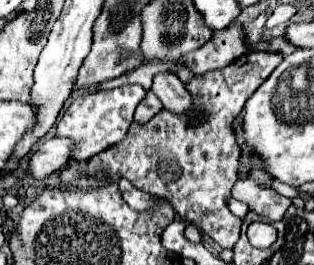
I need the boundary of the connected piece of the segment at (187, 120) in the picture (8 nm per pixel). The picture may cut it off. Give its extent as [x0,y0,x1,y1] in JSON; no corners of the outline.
[60,51,282,249]

